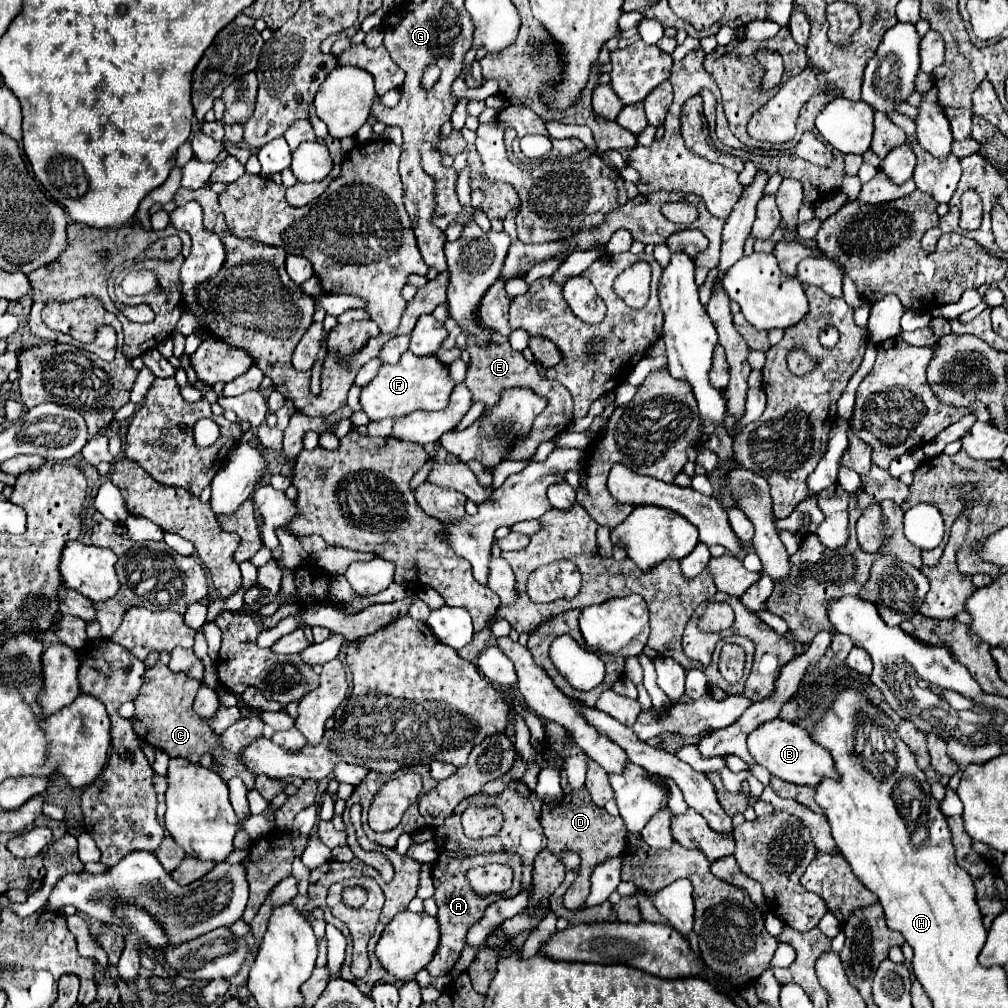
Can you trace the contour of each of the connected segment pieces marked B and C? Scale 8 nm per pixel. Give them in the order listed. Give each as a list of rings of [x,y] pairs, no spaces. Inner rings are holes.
[[[774,718],[766,724],[762,724],[760,728],[756,728],[750,736],[748,736],[748,750],[752,754],[752,758],[770,770],[772,776],[778,776],[786,782],[798,784],[798,786],[818,786],[824,778],[840,778],[840,774],[836,774],[834,768],[834,760],[830,756],[830,752],[826,748],[822,748],[820,744],[816,744],[808,730],[790,724],[786,720]]]
[[[160,662],[154,668],[148,668],[144,674],[142,690],[134,702],[136,714],[132,718],[132,724],[136,734],[150,746],[164,750],[168,756],[180,756],[190,760],[192,764],[196,764],[204,752],[212,752],[212,756],[218,756],[222,750],[220,736],[216,736],[210,726],[202,722],[202,718],[192,710],[198,688],[198,680],[192,680],[186,674],[176,674]]]

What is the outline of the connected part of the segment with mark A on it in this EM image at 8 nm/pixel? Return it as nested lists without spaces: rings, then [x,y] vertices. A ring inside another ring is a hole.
[[[500,852],[500,853],[484,853],[478,854],[478,856],[468,856],[468,858],[448,858],[446,854],[440,854],[438,856],[438,862],[432,870],[432,876],[434,876],[434,886],[436,886],[436,894],[434,894],[434,900],[438,904],[438,924],[440,924],[440,946],[432,958],[432,962],[426,966],[428,974],[430,976],[444,976],[452,970],[452,966],[456,964],[456,960],[460,958],[460,952],[464,948],[464,936],[468,932],[468,928],[472,924],[476,924],[482,916],[484,916],[484,910],[490,906],[490,900],[495,902],[500,897],[512,898],[519,893],[521,880],[522,880],[522,860],[520,856],[514,852]],[[497,862],[500,864],[510,865],[513,870],[513,884],[509,890],[503,894],[492,894],[484,898],[480,898],[472,886],[468,886],[468,878],[466,878],[466,872],[472,868],[472,866],[480,866],[480,864],[488,864]]]

